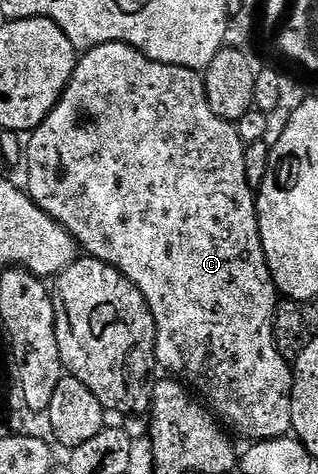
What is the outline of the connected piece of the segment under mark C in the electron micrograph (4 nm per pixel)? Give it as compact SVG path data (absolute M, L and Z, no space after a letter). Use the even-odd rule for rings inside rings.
M120 42L113 44L101 44L99 47L94 47L92 50L86 51L76 61L75 71L63 96L59 103L55 105L53 112L49 112L49 116L45 119L37 129L30 131L29 141L25 146L25 167L27 166L27 183L25 189L30 194L31 199L44 210L47 215L53 220L57 220L57 224L61 224L66 230L75 237L76 243L81 247L84 255L101 260L105 264L109 264L113 268L117 268L131 283L141 292L141 296L145 296L145 300L149 304L149 308L153 312L153 320L155 321L155 360L160 367L164 366L168 370L168 375L174 376L176 379L182 380L196 395L201 396L202 401L213 411L216 419L228 431L240 434L243 438L251 438L255 442L264 442L270 438L285 438L292 433L291 429L291 384L293 381L293 370L289 365L288 359L281 356L281 352L275 346L275 308L277 305L277 291L275 289L275 281L271 279L269 272L269 264L267 257L263 251L261 244L261 236L259 235L259 221L257 220L257 212L255 211L255 195L256 191L249 184L249 180L245 176L245 152L247 146L238 134L238 128L234 122L226 122L223 118L217 116L217 112L213 112L213 108L209 108L209 100L207 99L207 87L204 79L198 73L189 68L181 68L180 66L170 66L169 64L161 64L146 58L142 52L135 50L131 46L126 46Z

